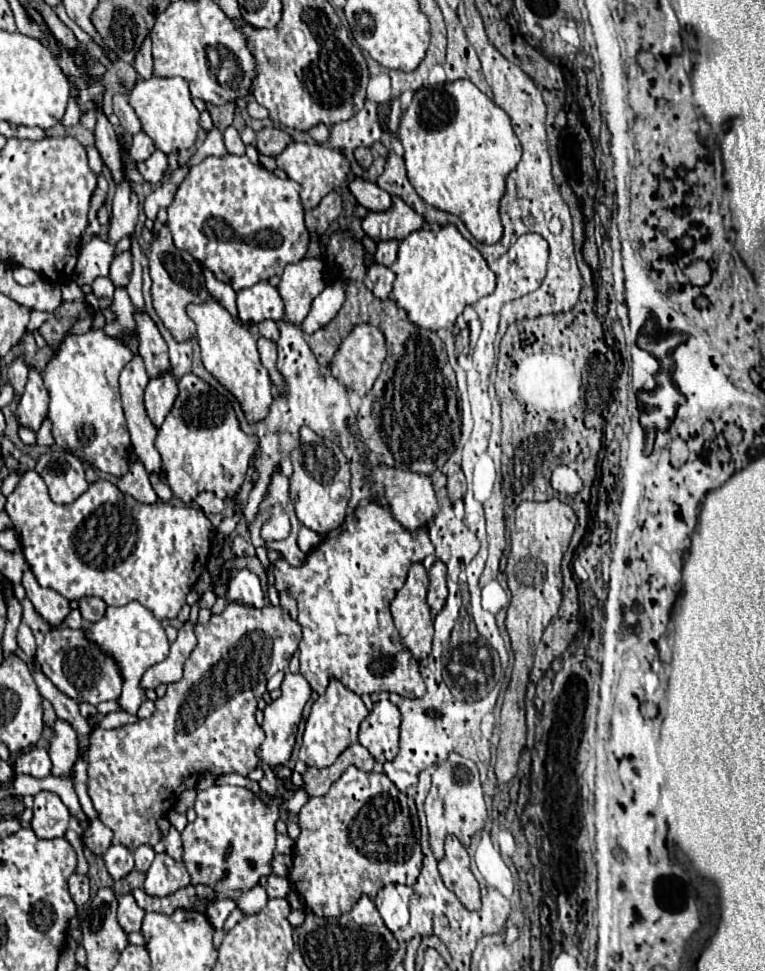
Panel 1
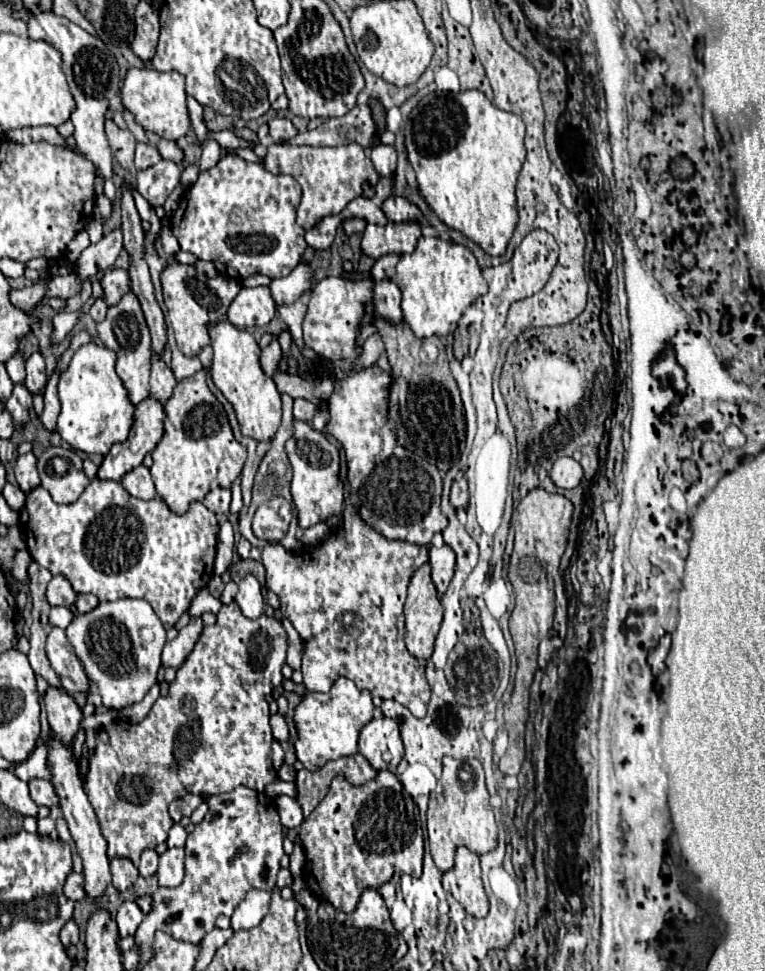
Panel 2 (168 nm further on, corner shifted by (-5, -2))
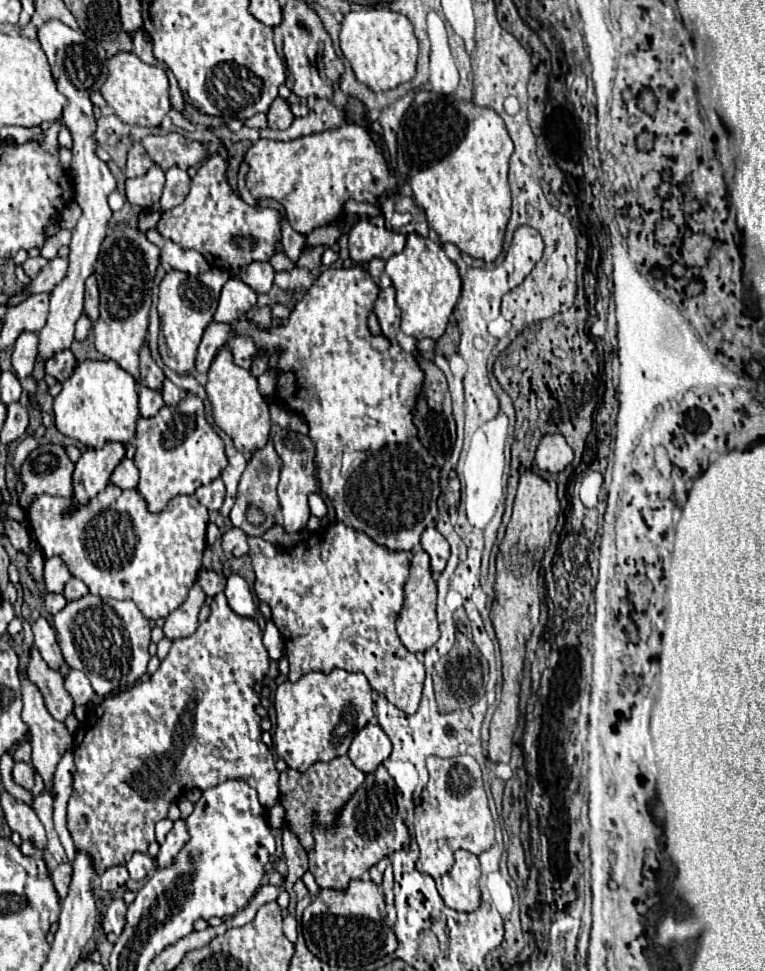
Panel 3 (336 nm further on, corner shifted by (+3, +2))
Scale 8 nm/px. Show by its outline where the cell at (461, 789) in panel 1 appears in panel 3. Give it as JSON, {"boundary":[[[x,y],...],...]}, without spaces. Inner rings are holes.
{"boundary":[[[430,757],[426,765],[430,771],[430,781],[416,805],[414,819],[414,833],[420,847],[420,859],[416,867],[422,873],[438,879],[446,871],[450,871],[456,849],[466,849],[474,855],[480,855],[494,845],[494,821],[488,809],[480,765],[474,757]]]}

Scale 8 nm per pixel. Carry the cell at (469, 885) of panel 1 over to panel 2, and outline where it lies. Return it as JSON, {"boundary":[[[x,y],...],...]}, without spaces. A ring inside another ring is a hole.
{"boundary":[[[460,847],[456,851],[454,869],[450,869],[442,885],[454,899],[462,905],[462,909],[472,917],[486,917],[488,913],[488,897],[484,893],[484,885],[480,879],[480,861],[478,855]]]}

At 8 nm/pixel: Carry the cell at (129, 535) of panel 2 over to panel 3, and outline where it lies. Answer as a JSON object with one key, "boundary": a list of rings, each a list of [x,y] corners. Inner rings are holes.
{"boundary":[[[108,485],[94,499],[86,501],[82,507],[74,507],[72,499],[60,499],[50,495],[36,495],[26,509],[26,517],[32,529],[32,537],[36,547],[42,551],[46,559],[58,555],[68,571],[86,583],[92,595],[102,599],[132,599],[142,615],[150,621],[170,615],[170,611],[178,609],[196,583],[198,573],[202,569],[202,555],[206,549],[206,527],[208,527],[208,509],[198,503],[196,497],[178,495],[174,497],[164,511],[150,513],[146,501],[136,489],[120,489],[116,485]]]}

